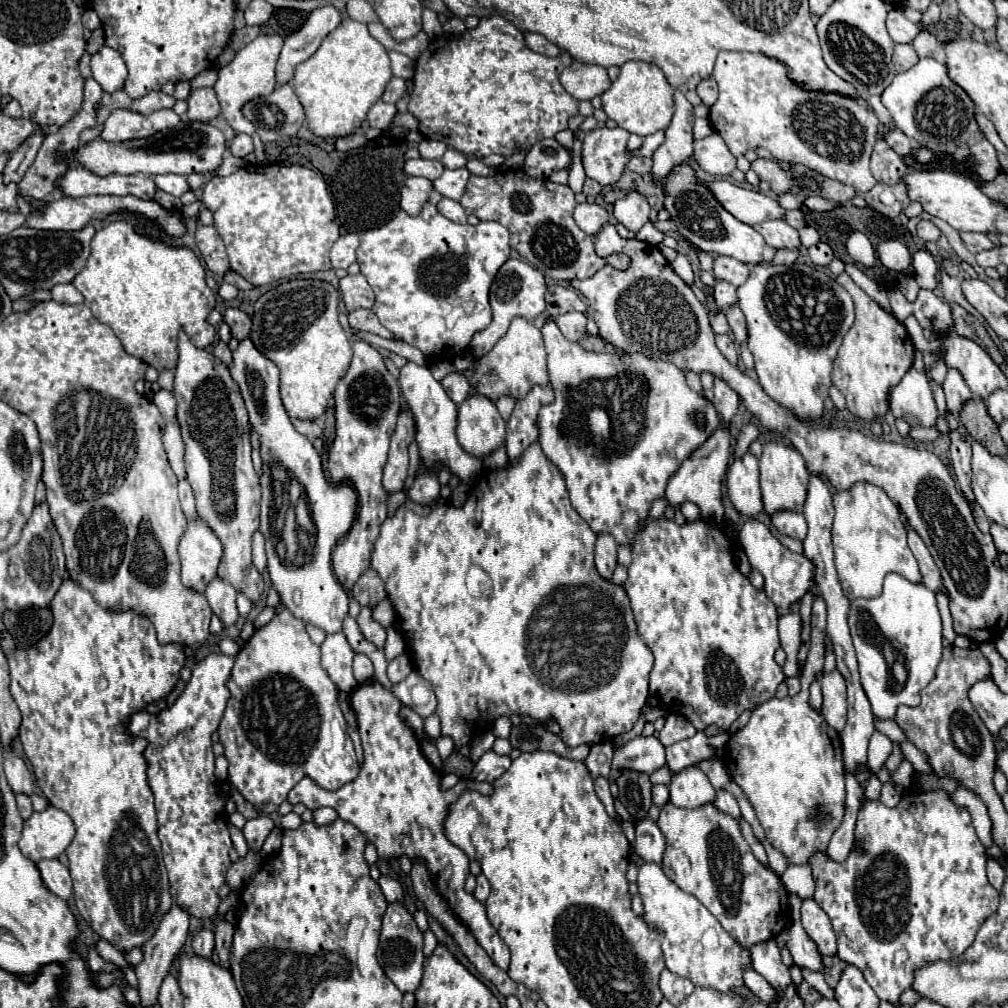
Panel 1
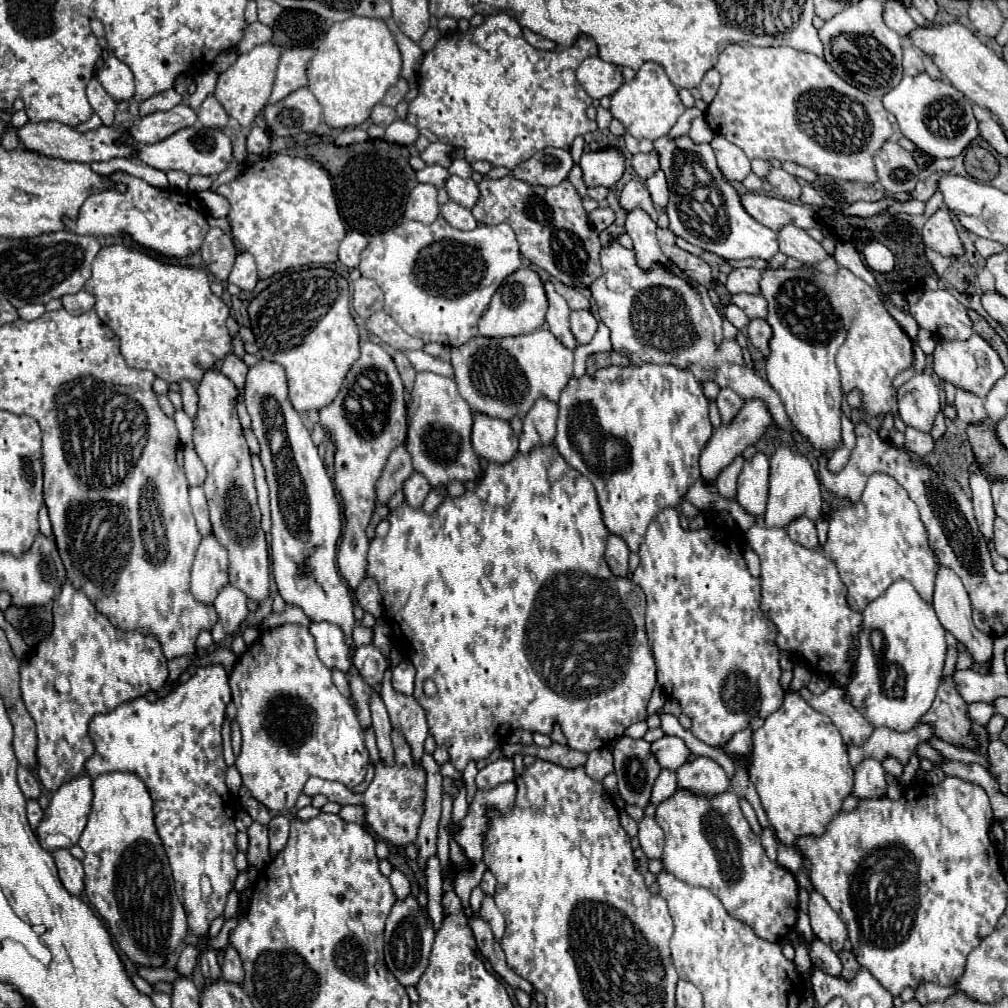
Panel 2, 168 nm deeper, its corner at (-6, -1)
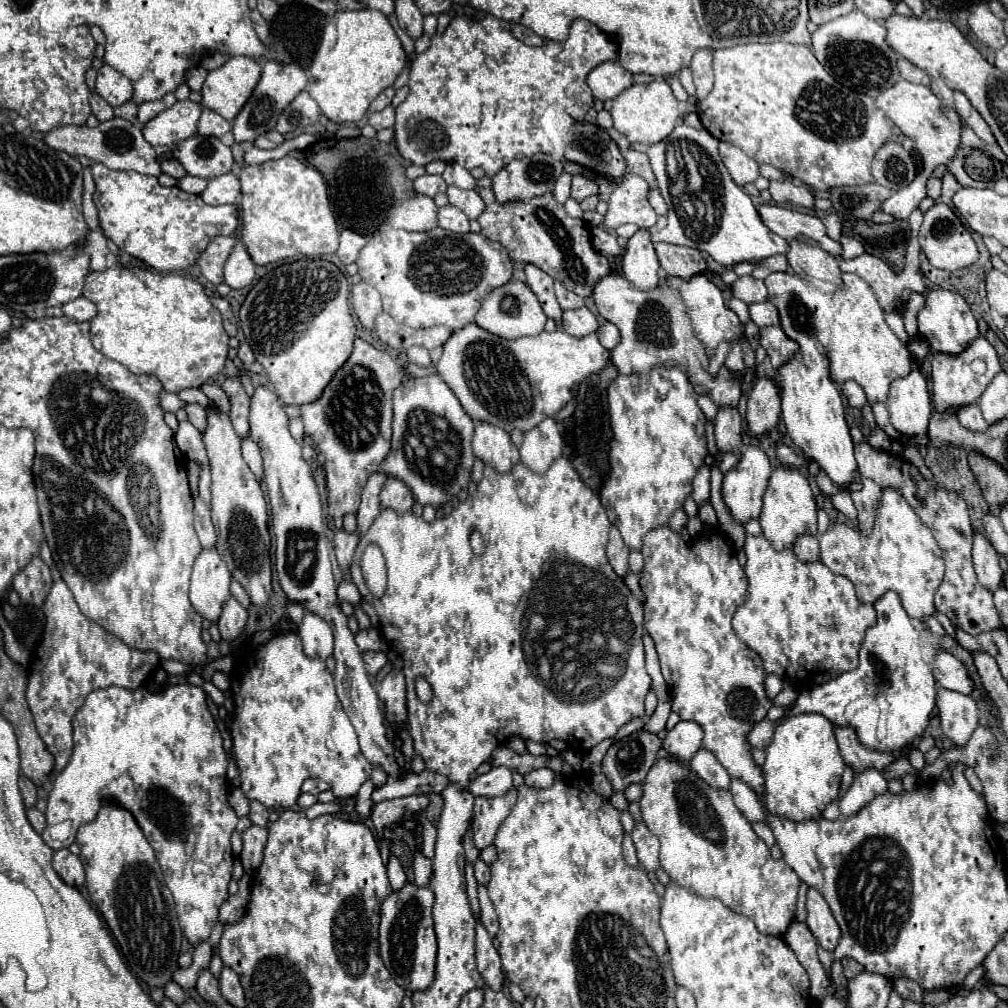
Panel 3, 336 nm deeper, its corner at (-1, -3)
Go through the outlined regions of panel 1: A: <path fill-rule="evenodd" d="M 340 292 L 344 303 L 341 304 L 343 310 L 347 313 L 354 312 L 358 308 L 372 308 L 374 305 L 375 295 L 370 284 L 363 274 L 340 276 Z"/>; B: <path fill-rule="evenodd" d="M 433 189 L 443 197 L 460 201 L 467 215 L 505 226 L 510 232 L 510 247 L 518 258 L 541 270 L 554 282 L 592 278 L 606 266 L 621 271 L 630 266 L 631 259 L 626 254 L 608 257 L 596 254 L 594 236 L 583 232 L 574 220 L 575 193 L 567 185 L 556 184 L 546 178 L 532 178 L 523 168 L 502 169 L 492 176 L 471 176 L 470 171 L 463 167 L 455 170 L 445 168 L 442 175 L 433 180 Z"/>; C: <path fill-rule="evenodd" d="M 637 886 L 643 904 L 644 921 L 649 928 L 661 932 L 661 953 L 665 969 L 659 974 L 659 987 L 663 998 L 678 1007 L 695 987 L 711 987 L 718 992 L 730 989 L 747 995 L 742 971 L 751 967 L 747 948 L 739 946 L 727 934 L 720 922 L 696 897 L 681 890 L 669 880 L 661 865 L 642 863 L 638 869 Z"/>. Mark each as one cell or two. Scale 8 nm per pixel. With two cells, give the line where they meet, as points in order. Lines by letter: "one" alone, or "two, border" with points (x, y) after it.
A: one
B: two, border (471, 177), (465, 184), (463, 192), (459, 197), (460, 200)
C: two, border (665, 969), (686, 977), (694, 987)

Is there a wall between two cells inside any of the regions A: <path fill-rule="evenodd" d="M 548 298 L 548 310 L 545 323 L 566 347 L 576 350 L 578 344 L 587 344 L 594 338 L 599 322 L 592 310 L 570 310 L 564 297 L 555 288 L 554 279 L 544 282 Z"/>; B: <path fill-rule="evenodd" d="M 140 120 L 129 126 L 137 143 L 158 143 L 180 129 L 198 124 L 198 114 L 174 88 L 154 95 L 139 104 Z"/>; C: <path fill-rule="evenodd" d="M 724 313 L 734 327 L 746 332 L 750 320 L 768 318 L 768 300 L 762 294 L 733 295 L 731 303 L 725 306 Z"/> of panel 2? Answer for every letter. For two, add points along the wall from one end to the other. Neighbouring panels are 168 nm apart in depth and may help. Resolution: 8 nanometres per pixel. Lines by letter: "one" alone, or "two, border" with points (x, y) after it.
A: two, border (571, 310), (568, 316), (568, 326), (578, 343)
B: two, border (184, 101), (179, 102), (168, 110), (155, 110), (140, 117)
C: two, border (731, 302), (737, 304), (750, 319)

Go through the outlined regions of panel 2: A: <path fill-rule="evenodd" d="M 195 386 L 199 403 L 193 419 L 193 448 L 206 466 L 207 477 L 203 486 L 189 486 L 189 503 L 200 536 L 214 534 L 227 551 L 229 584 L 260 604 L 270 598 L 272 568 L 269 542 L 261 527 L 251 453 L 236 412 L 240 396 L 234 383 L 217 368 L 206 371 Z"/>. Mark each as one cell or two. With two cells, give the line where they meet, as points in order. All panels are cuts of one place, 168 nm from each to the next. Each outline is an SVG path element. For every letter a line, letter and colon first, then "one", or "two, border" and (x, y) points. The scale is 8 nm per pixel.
A: two, border (203, 486), (202, 490), (206, 499), (208, 517), (213, 533)

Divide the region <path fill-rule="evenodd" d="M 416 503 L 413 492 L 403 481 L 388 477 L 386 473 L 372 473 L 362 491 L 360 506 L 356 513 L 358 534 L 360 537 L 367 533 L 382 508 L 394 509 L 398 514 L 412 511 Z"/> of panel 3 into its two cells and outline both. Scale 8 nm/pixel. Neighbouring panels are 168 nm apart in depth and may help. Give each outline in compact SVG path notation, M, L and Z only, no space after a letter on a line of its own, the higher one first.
M372 473L369 480L362 491L360 498L360 506L356 513L356 521L358 523L358 534L360 537L367 533L371 525L375 522L376 517L381 513L380 494L384 487L384 482L387 482L388 476L386 473Z
M388 477L380 494L380 505L382 508L394 509L398 514L412 511L416 503L413 492L403 481Z

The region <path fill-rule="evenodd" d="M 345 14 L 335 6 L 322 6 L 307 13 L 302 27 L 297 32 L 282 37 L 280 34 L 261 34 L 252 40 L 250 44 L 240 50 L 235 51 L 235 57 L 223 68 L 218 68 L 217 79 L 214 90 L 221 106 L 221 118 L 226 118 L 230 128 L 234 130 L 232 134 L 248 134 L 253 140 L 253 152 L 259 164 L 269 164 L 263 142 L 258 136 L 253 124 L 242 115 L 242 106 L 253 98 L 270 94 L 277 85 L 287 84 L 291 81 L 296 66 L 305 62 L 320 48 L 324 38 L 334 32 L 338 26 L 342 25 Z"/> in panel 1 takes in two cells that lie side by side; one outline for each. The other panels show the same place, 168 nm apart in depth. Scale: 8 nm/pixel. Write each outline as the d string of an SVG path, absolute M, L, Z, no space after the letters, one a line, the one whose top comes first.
M322 6L307 13L302 27L284 39L277 62L277 85L291 81L296 66L316 53L324 38L342 25L344 16L335 6Z
M261 34L252 40L250 44L240 50L235 51L235 57L223 68L218 68L217 79L214 84L214 90L221 106L221 118L226 118L230 128L234 130L232 134L248 134L253 140L253 152L259 164L269 164L263 142L258 136L253 124L246 120L242 115L242 106L253 98L266 96L277 88L277 62L283 47L285 37L280 34Z

